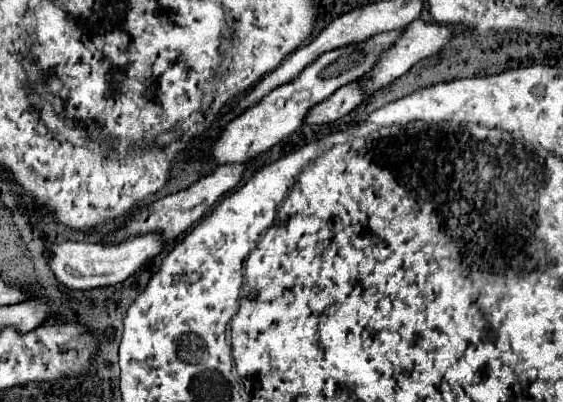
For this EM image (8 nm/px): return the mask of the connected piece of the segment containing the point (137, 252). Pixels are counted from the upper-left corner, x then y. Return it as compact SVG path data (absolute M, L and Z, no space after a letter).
M147 233L135 239L127 239L119 245L99 245L99 243L75 243L75 241L65 241L65 243L53 243L47 249L49 255L49 265L65 287L69 289L93 289L93 287L107 287L107 285L117 285L123 283L127 277L137 273L147 261L151 261L155 255L159 255L169 243L163 239L163 233Z

